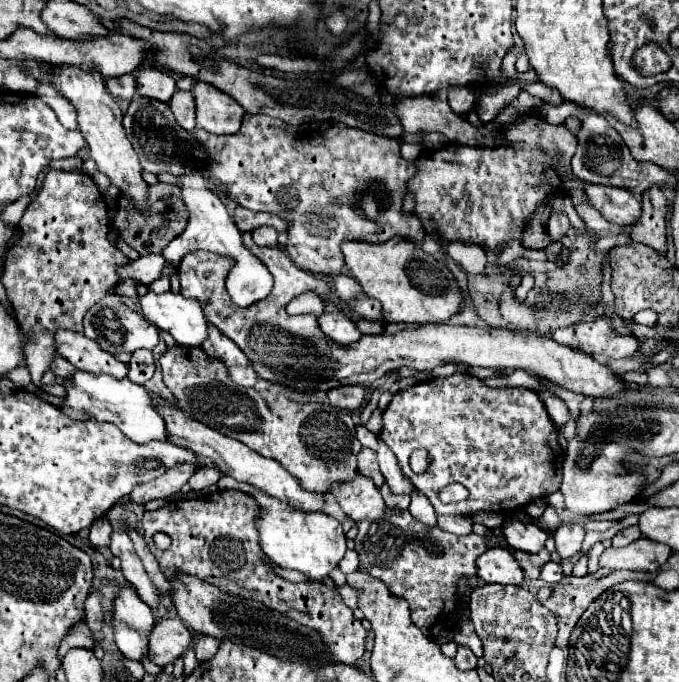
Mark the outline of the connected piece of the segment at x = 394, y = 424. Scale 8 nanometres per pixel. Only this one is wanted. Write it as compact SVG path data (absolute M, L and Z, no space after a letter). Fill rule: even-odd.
M451 375L451 377L445 377L445 379L431 379L429 383L423 381L423 383L417 383L409 389L403 389L399 393L393 395L389 407L385 409L383 413L383 429L381 429L381 441L395 453L397 461L399 461L399 467L401 471L405 473L405 477L411 479L411 483L415 485L415 489L419 489L423 495L427 495L427 499L431 501L431 505L435 507L435 513L437 515L459 515L459 517L473 517L477 513L507 513L507 511L515 511L515 509L521 509L525 507L531 499L537 499L537 497L547 497L555 491L559 491L559 483L561 483L561 465L563 465L563 459L565 459L565 451L563 447L559 447L559 441L557 441L557 427L553 425L543 401L539 399L539 395L531 389L523 389L523 387L517 387L517 389L491 389L491 387L485 387L477 377L471 377L471 375ZM417 449L423 449L429 453L429 467L425 473L413 473L411 467L409 467L409 455ZM449 483L463 483L467 489L469 489L469 499L467 501L461 501L461 503L453 503L453 505L445 505L441 503L439 499L439 491L443 487L447 487Z

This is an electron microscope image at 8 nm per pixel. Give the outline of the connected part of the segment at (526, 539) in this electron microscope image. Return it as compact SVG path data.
M511 521L509 525L503 525L503 535L509 547L527 553L539 553L547 541L547 533L543 529L525 521Z

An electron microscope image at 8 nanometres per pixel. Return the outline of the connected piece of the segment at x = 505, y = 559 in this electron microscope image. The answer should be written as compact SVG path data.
M497 545L487 549L477 559L477 575L483 583L501 583L501 585L521 585L525 575L519 563L515 561L509 549Z

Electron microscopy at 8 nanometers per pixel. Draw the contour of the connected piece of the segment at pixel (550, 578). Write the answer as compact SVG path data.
M547 561L543 567L541 567L541 579L549 585L557 585L561 579L563 579L563 571L561 571L561 565L555 563L555 561Z

